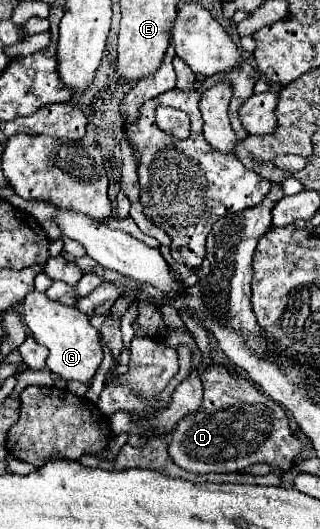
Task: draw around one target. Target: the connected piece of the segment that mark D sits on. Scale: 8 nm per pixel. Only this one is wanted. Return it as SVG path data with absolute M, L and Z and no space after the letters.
M211 364L207 372L201 376L203 382L203 406L191 414L185 416L175 432L173 432L173 442L169 444L169 454L173 462L189 472L195 474L207 474L207 472L241 472L251 464L257 462L267 462L273 464L281 470L289 470L293 466L295 456L301 450L301 440L297 440L291 434L289 420L285 410L273 402L269 396L265 396L253 382L249 382L243 376L233 376L225 366L221 364Z

